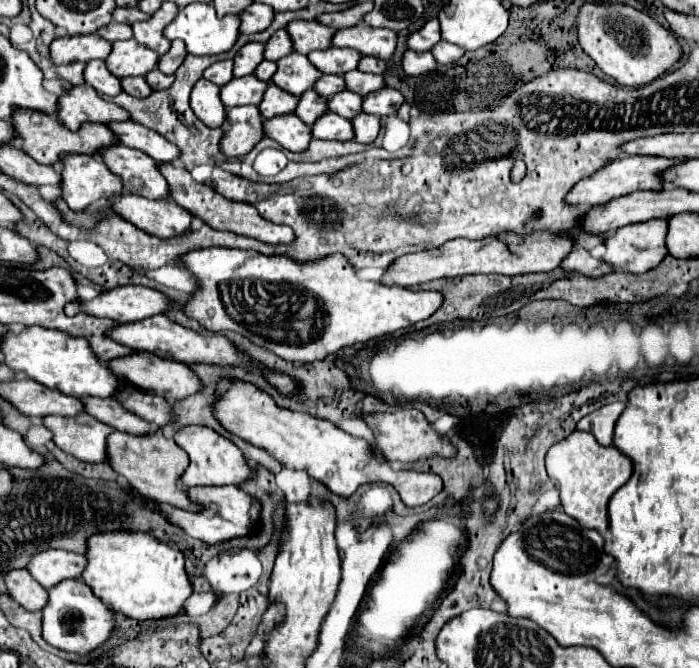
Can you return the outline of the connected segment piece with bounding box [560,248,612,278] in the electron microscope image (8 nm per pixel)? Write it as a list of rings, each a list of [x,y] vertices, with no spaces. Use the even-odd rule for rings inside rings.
[[[574,248],[560,264],[564,268],[564,272],[576,272],[576,274],[582,274],[582,276],[604,276],[606,272],[612,272],[612,266],[602,262],[602,260],[596,260],[590,256],[588,250],[584,248]]]

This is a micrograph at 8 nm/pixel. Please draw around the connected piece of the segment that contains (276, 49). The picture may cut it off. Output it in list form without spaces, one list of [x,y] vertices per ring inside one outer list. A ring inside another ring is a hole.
[[[276,30],[272,36],[270,36],[270,40],[264,44],[264,48],[266,48],[266,60],[272,60],[272,62],[276,62],[276,60],[280,60],[282,56],[286,56],[286,54],[290,54],[294,48],[292,48],[292,40],[290,40],[290,36],[288,36],[288,32],[284,32],[284,30]]]

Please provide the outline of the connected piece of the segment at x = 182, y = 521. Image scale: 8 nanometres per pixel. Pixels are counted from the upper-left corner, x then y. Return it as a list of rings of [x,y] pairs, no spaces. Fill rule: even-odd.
[[[222,486],[222,488],[188,488],[186,494],[194,504],[202,504],[202,512],[186,512],[182,508],[170,508],[170,504],[156,504],[156,508],[162,508],[162,516],[170,516],[170,524],[182,528],[188,536],[198,538],[206,544],[224,542],[236,536],[244,536],[250,532],[250,528],[258,522],[258,510],[260,504],[242,492],[238,486]]]

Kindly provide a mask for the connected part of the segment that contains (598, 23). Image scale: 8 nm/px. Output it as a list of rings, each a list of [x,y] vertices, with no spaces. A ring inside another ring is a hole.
[[[584,2],[576,14],[578,44],[598,64],[598,68],[612,76],[626,88],[644,86],[668,72],[682,56],[676,36],[658,24],[648,14],[630,8],[628,4],[594,4]]]

